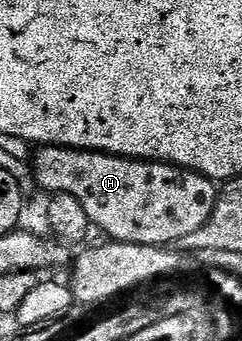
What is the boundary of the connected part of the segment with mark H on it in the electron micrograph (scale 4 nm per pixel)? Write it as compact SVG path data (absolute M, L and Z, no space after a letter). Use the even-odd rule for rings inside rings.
M40 147L33 156L33 180L47 194L73 194L73 198L77 198L85 209L92 229L100 228L108 241L117 244L178 245L209 222L217 199L216 181L187 168L160 164L158 160L131 160L127 156L114 156L108 152L86 152L80 148Z

